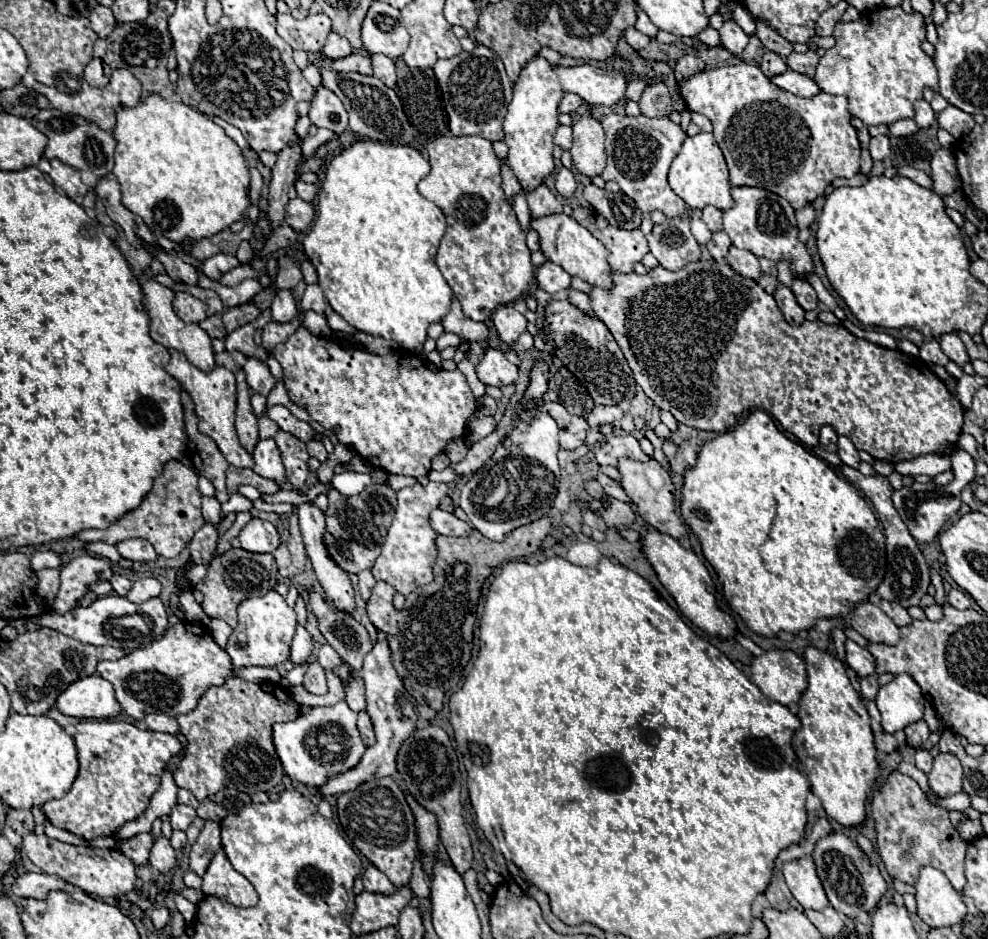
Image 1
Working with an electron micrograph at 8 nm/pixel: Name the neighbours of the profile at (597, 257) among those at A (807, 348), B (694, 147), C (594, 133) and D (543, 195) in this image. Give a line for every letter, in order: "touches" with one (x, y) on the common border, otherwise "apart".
A: touches (609, 288)
B: apart
C: apart
D: touches (546, 215)

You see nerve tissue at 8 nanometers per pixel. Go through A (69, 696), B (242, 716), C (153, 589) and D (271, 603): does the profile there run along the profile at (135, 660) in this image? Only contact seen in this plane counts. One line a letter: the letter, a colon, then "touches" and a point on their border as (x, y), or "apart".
A: touches (113, 689)
B: touches (203, 695)
C: apart
D: touches (229, 659)

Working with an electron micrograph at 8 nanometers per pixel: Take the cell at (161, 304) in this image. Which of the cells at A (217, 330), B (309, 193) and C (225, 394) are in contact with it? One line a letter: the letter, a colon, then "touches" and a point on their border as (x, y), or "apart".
A: touches (205, 331)
B: apart
C: touches (191, 362)

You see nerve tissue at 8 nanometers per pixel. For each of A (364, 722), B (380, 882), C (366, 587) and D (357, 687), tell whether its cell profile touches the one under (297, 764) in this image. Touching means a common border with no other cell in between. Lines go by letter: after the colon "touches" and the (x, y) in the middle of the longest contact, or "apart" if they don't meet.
A: touches (359, 732)
B: apart
C: apart
D: touches (350, 707)

